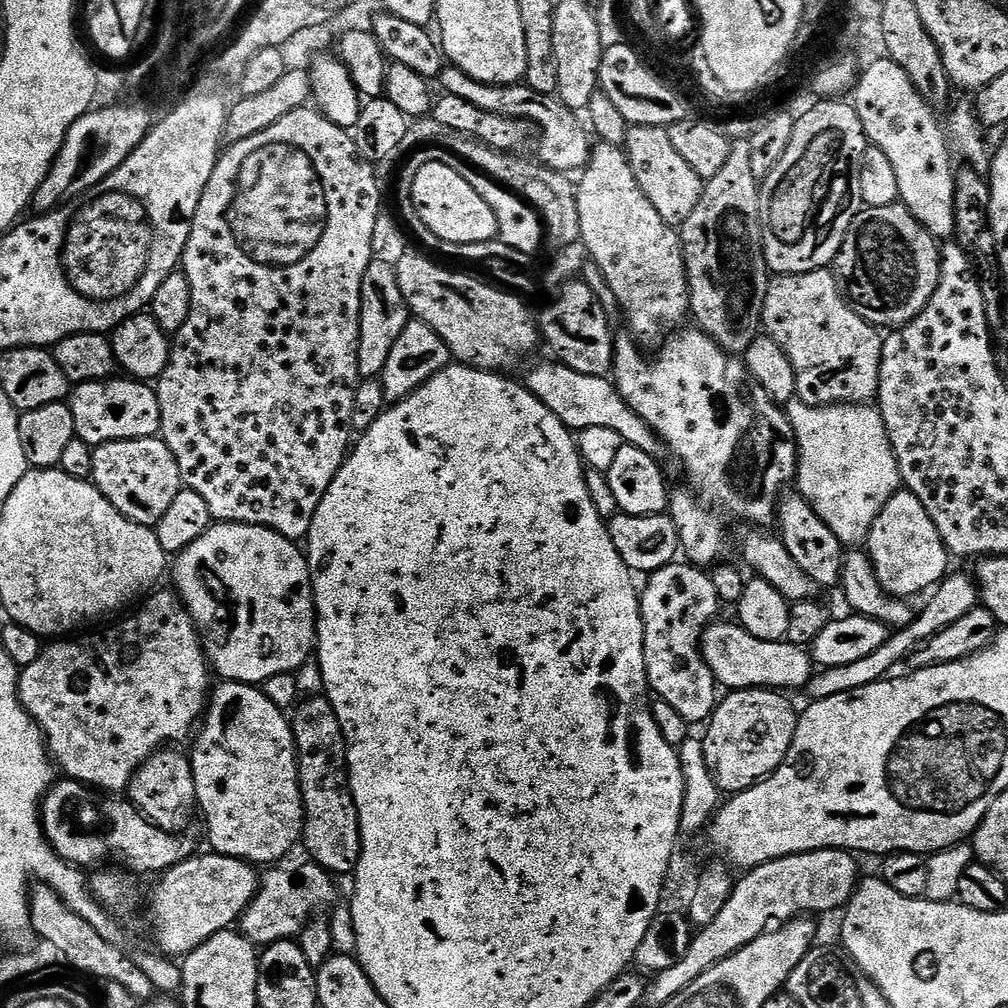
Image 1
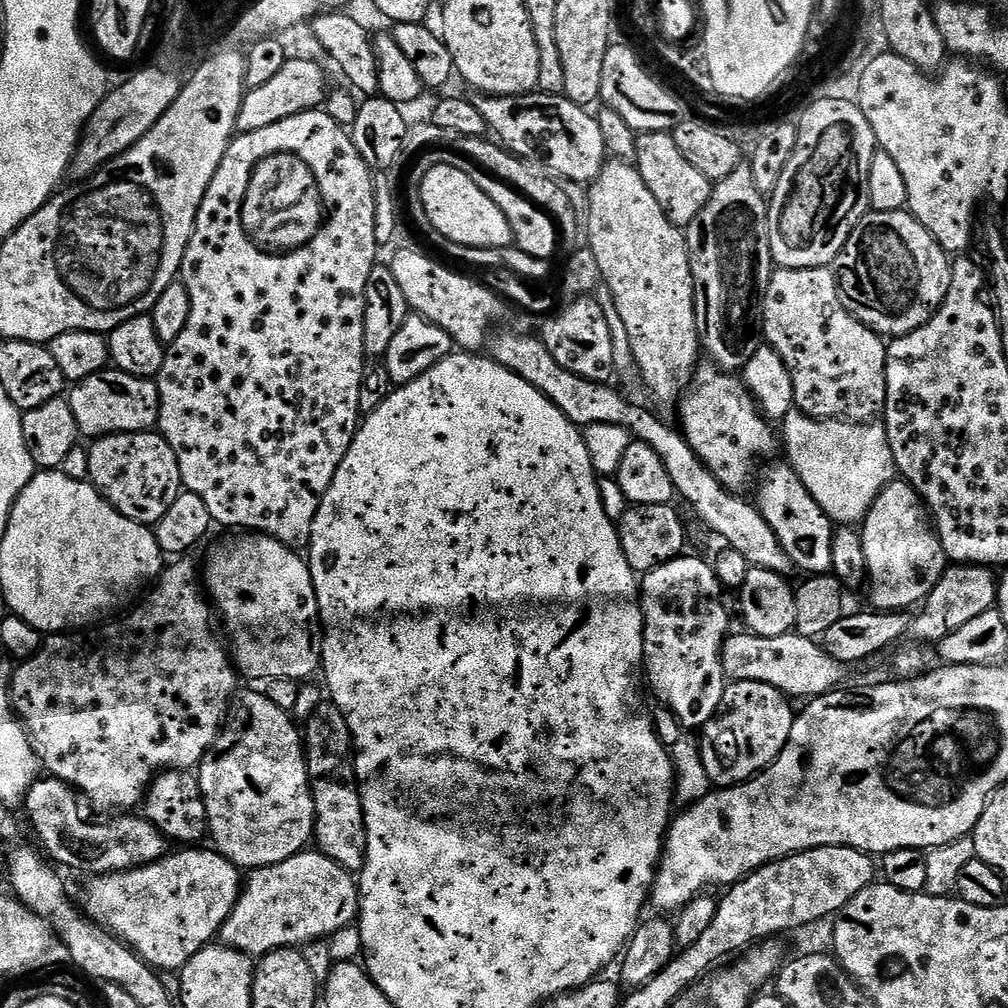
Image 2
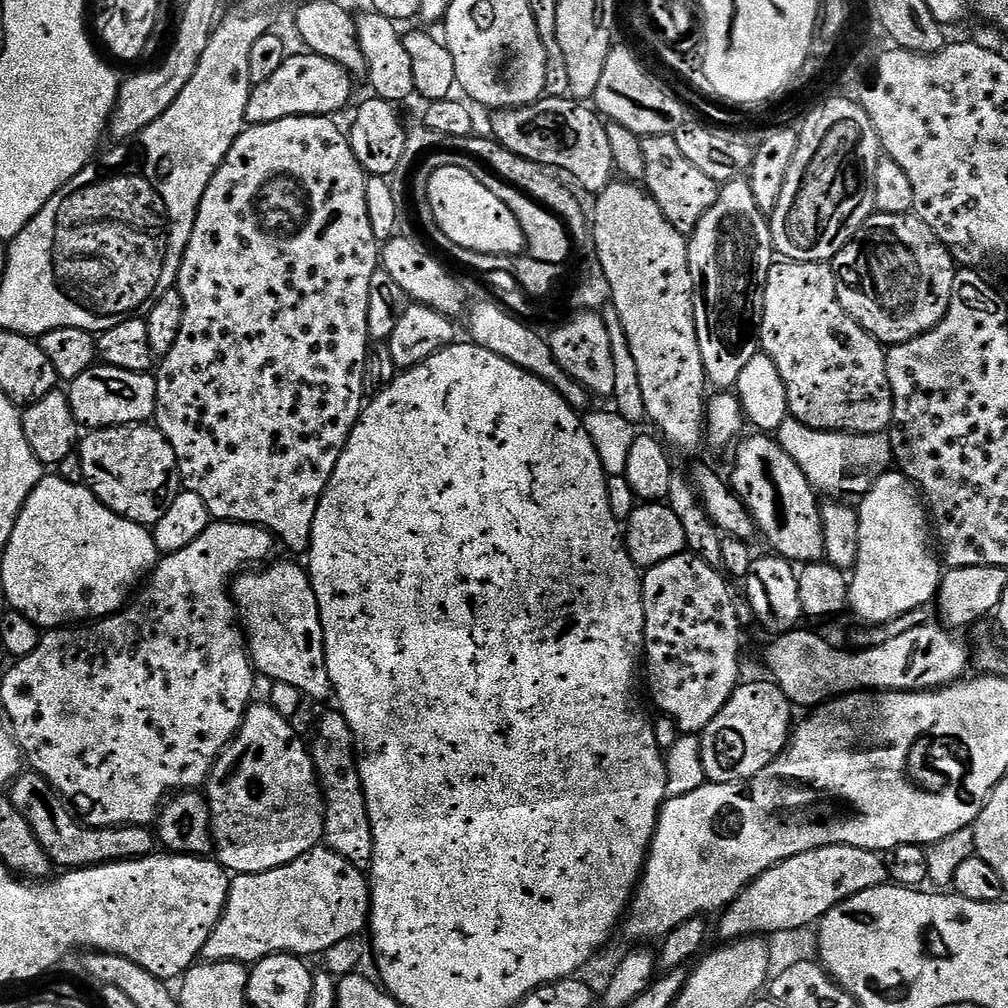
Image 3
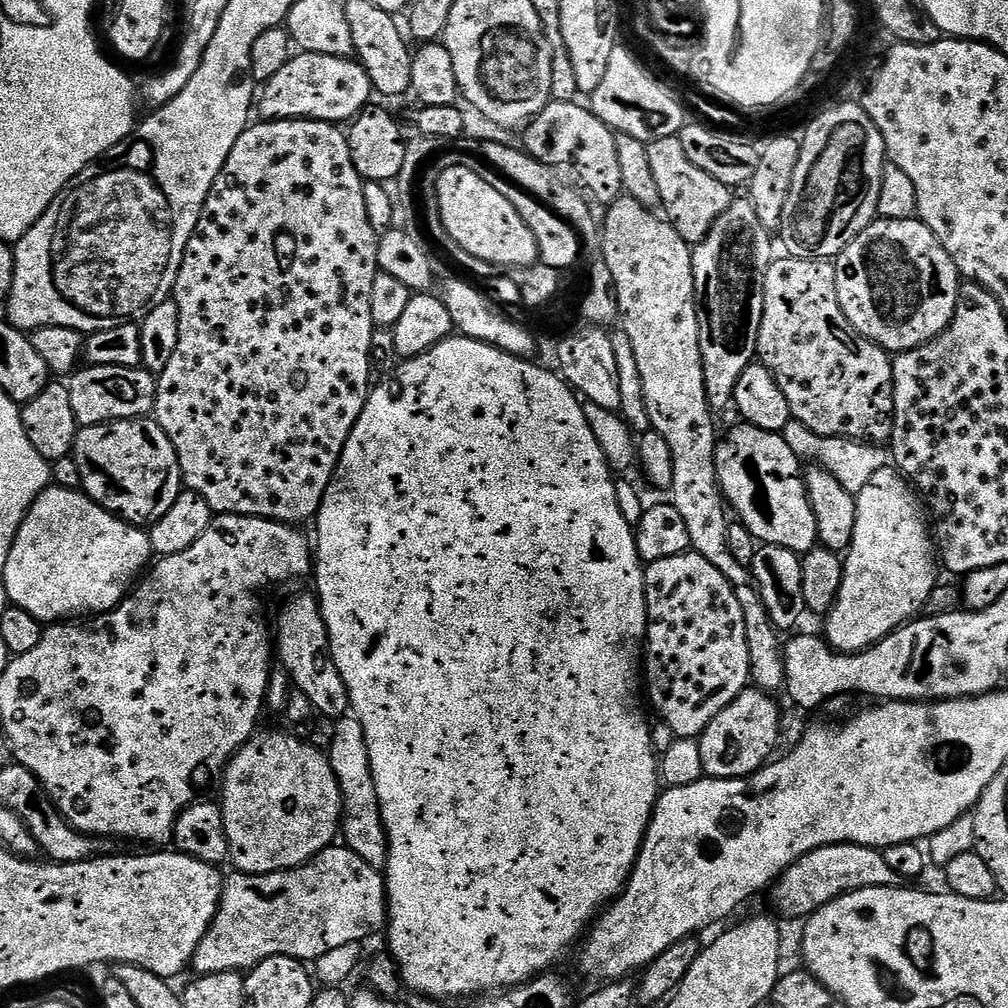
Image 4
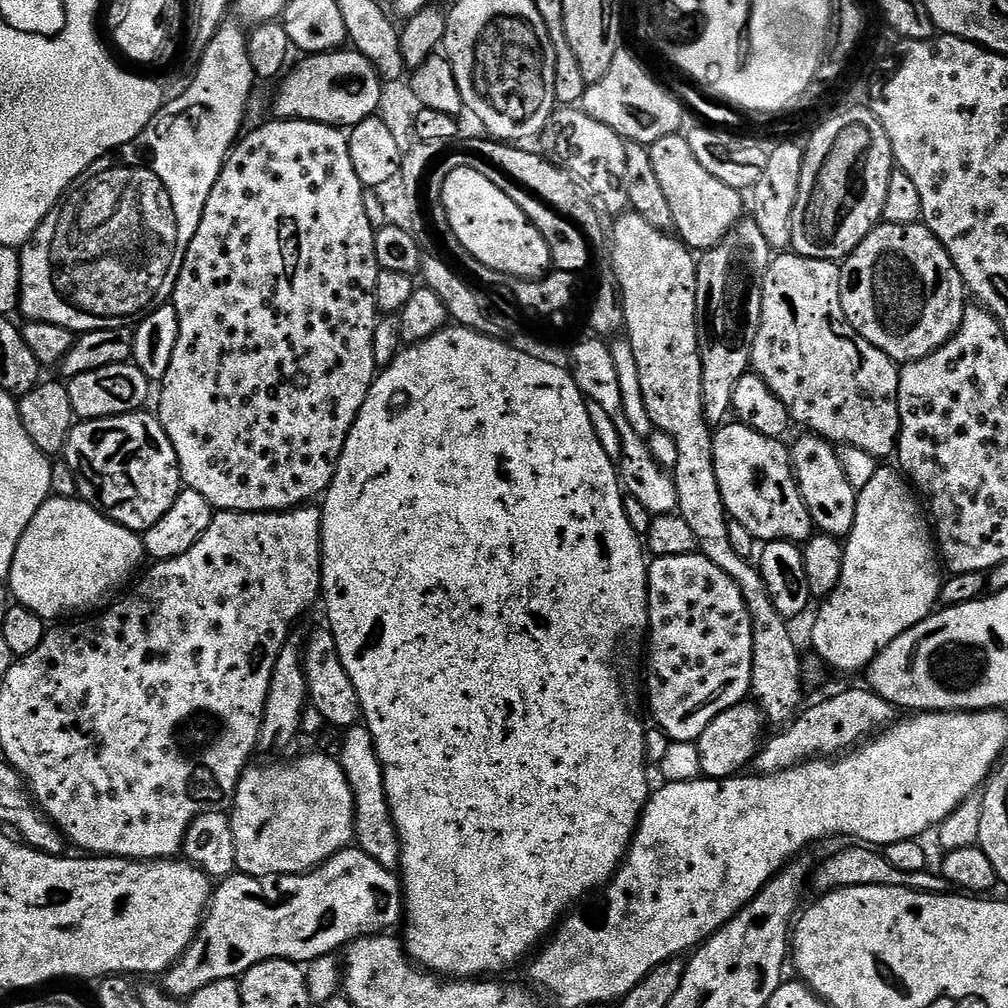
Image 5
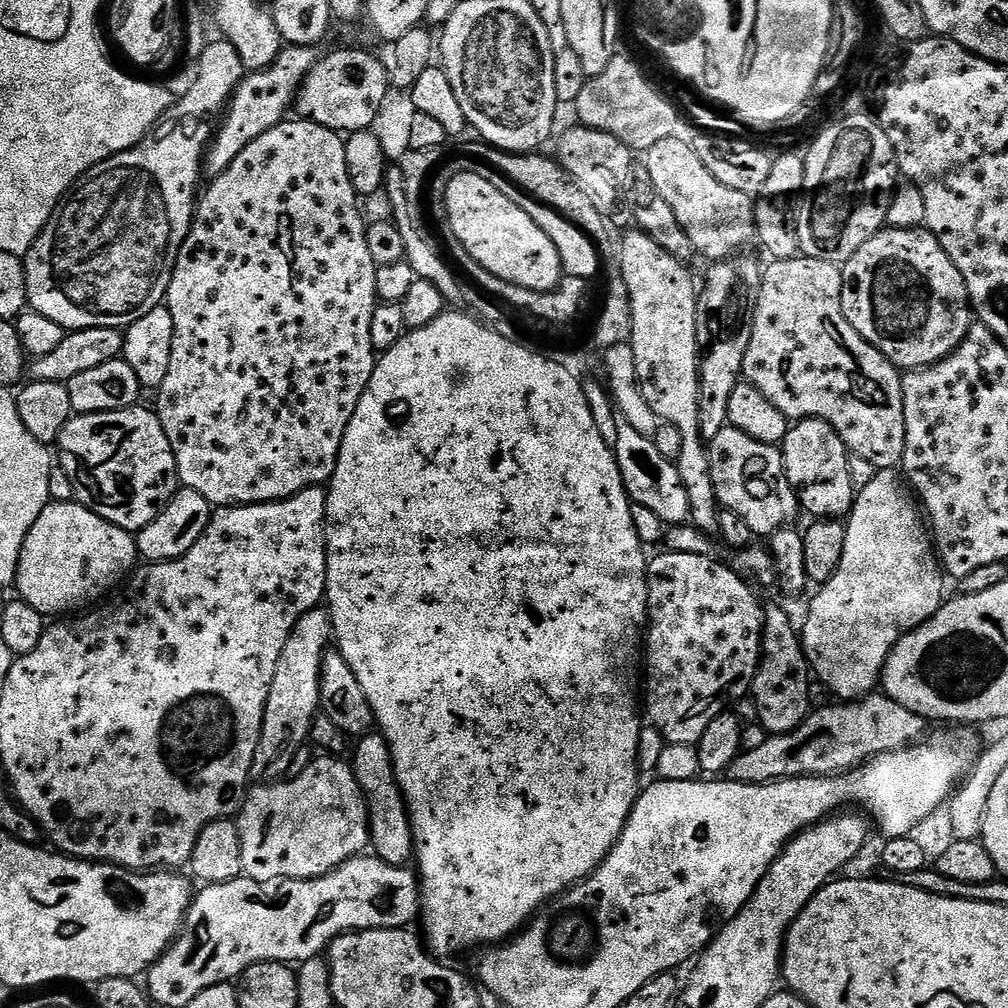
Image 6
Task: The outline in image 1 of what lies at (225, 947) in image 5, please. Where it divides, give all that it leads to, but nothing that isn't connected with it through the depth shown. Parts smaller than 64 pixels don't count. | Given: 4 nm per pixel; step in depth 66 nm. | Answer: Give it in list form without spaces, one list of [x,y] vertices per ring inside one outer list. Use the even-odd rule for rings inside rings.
[[[305,862],[297,868],[272,866],[259,877],[256,896],[248,904],[243,916],[238,921],[239,931],[252,944],[267,946],[278,940],[290,940],[300,932],[321,910],[337,903],[336,884],[333,873],[322,866]]]

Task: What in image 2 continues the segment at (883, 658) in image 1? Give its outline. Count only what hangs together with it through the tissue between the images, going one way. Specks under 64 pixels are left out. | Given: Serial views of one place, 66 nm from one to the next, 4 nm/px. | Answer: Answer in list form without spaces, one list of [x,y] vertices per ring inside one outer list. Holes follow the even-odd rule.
[[[949,565],[934,590],[922,602],[920,614],[911,622],[909,637],[920,642],[937,644],[969,620],[995,607],[998,580],[989,567],[981,565]]]

